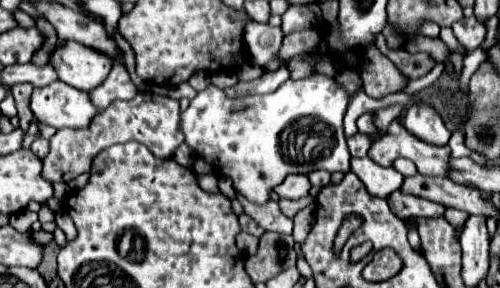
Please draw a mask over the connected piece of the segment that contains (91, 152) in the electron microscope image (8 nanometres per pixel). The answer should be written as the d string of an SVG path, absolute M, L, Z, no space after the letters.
M138 93L130 101L116 99L106 111L102 111L88 129L60 129L50 139L50 153L46 159L42 159L42 175L50 179L50 183L56 181L70 181L78 177L80 173L90 171L92 159L106 147L116 143L128 143L138 141L146 145L154 157L168 159L174 155L176 147L184 141L184 135L180 133L180 105L176 99L150 95L150 93Z

